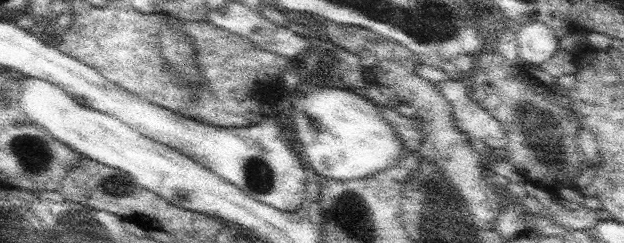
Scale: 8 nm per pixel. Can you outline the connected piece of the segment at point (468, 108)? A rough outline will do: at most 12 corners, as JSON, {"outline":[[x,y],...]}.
{"outline":[[461,79],[437,83],[470,137],[503,138],[501,121],[471,96]]}

